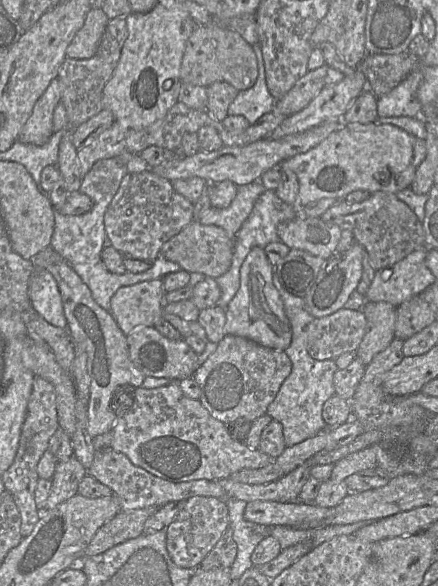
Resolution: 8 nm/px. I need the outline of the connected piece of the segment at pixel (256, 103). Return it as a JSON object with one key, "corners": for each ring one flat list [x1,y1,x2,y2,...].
{"corners":[[254,44,258,77,256,83,249,89,238,91,237,96,228,107,228,115,241,115,250,124,254,124,262,115,272,111,275,98,270,94,266,84,265,64,260,45]]}

